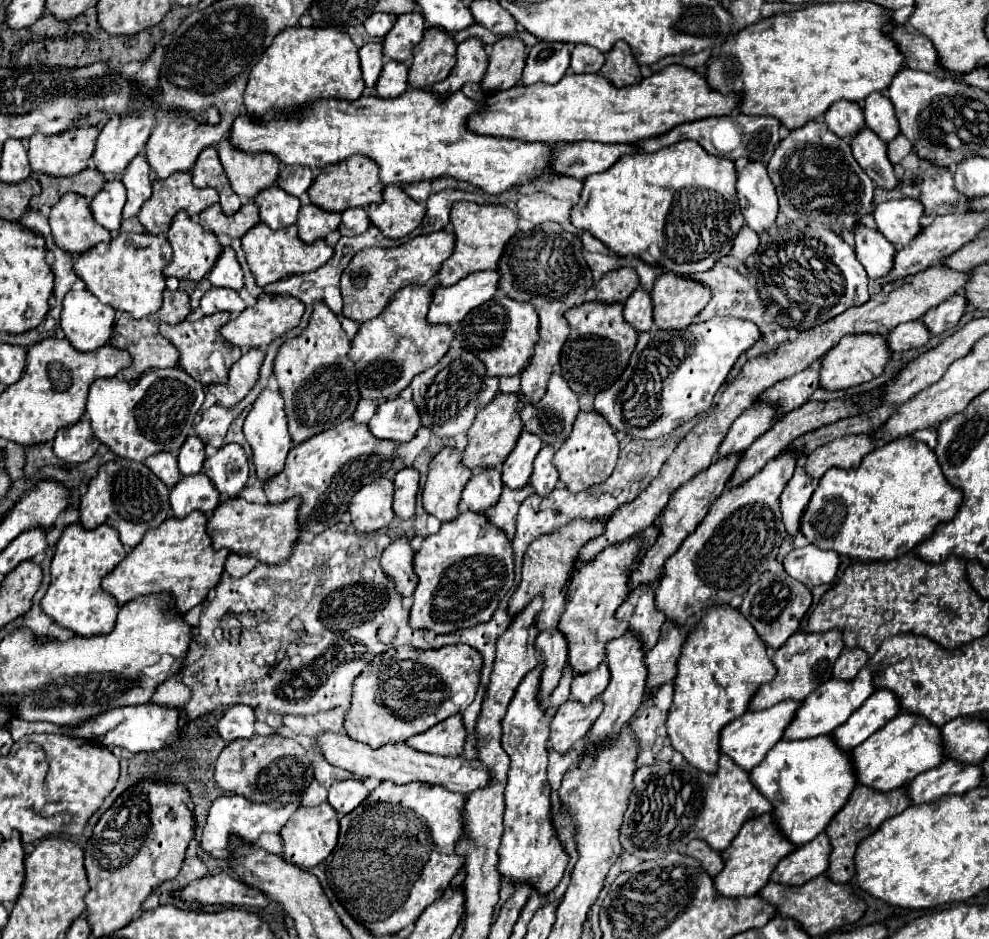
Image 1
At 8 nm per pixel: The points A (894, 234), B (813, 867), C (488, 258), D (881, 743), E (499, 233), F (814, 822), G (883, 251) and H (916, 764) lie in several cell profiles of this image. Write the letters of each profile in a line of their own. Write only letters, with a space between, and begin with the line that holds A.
A
B
C E
D H
F
G

